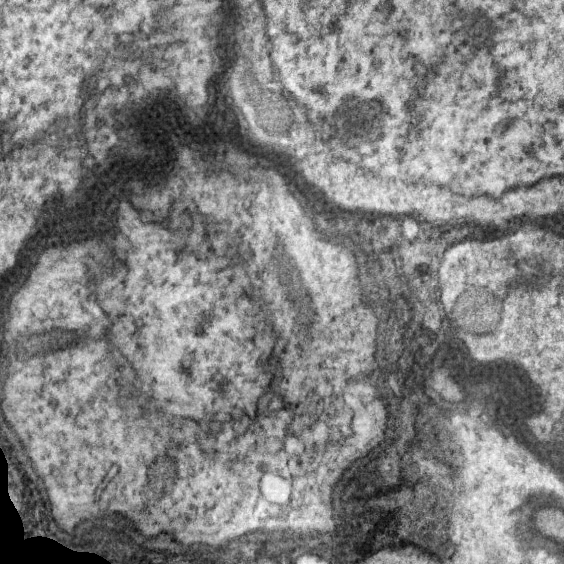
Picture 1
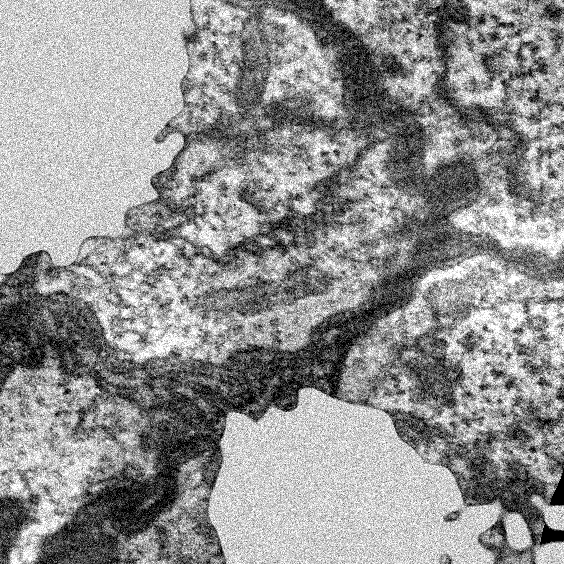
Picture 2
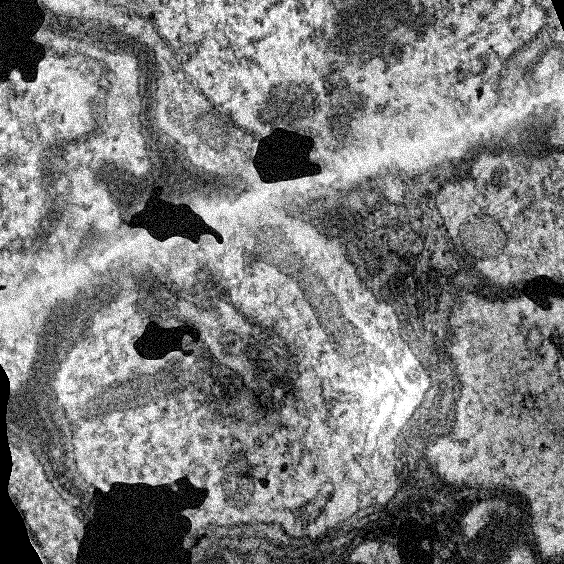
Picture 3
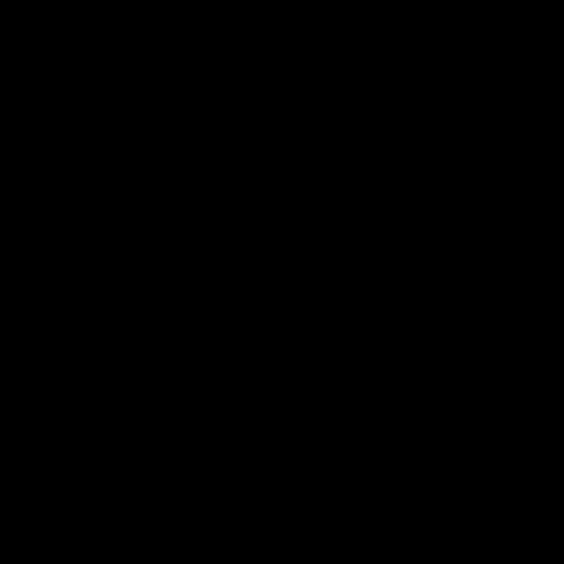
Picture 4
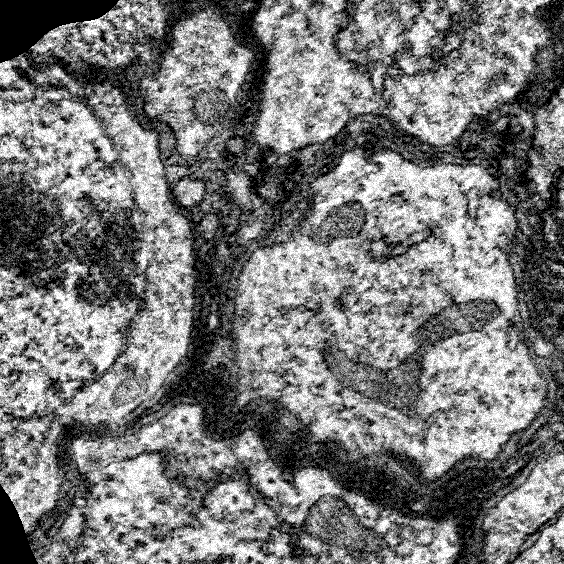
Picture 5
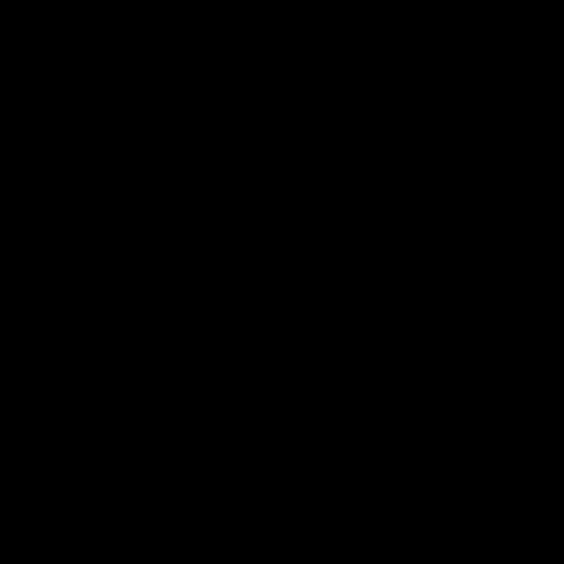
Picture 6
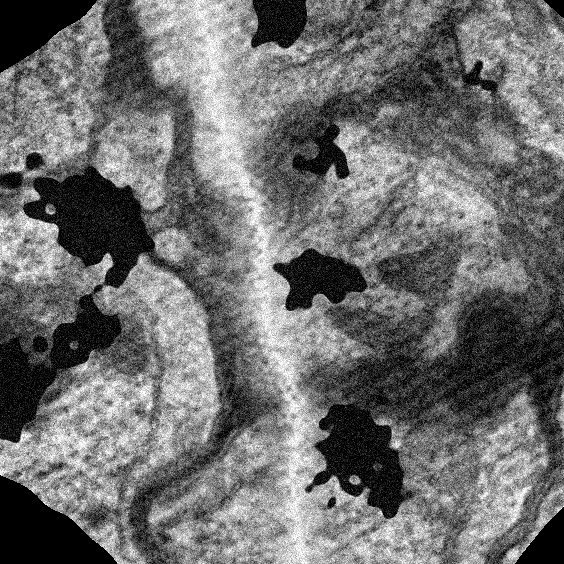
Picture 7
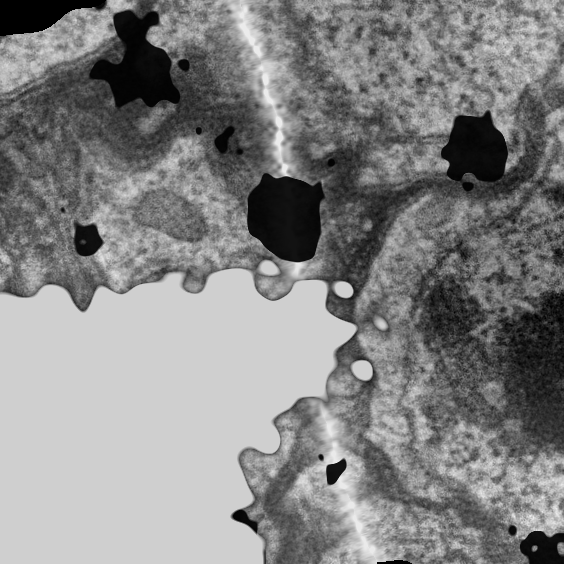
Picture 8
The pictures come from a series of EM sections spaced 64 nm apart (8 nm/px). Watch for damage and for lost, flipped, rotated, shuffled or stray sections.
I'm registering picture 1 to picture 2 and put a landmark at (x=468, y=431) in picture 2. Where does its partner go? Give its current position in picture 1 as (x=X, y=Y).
(x=405, y=78)

